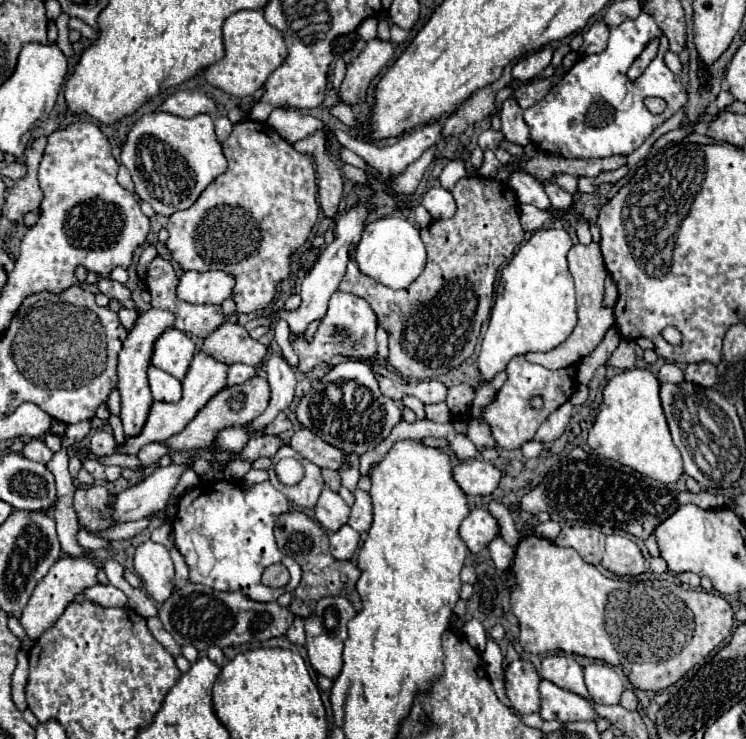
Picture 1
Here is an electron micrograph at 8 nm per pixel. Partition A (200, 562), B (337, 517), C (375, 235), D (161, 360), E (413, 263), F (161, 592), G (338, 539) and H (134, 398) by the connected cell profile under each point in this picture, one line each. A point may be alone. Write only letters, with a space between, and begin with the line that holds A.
A
B
C E
D
F
G
H

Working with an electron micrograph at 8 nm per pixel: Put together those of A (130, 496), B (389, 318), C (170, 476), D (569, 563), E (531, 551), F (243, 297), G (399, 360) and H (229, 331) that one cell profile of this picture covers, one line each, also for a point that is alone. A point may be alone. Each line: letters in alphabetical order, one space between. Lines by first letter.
A C
B G
D E
F
H

